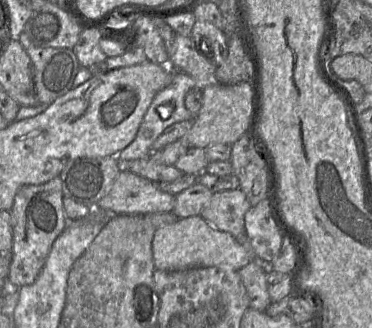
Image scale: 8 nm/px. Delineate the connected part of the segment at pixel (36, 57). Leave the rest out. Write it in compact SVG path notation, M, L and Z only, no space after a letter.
M24 30L19 36L19 41L32 62L33 82L39 102L52 104L74 88L74 79L81 66L72 49L38 47L30 41Z

